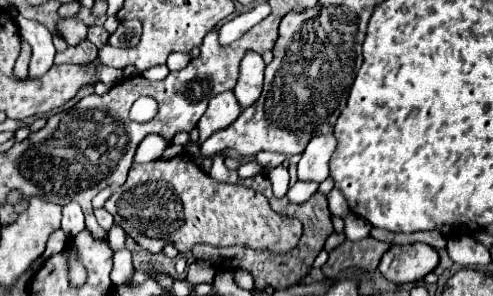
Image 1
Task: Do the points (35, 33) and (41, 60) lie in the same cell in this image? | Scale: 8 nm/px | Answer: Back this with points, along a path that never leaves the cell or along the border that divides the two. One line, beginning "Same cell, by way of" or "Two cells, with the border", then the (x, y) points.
Same cell, by way of (45, 45)

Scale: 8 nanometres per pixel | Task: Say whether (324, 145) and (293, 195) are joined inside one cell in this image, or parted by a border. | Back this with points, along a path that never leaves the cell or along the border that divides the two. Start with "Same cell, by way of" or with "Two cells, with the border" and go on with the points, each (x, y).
Two cells, with the border (299, 180), (316, 182), (319, 184)

